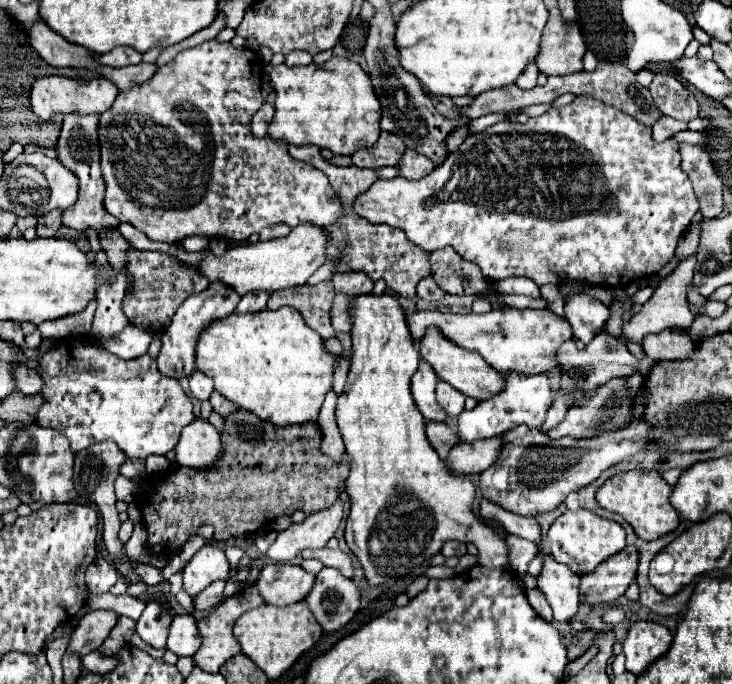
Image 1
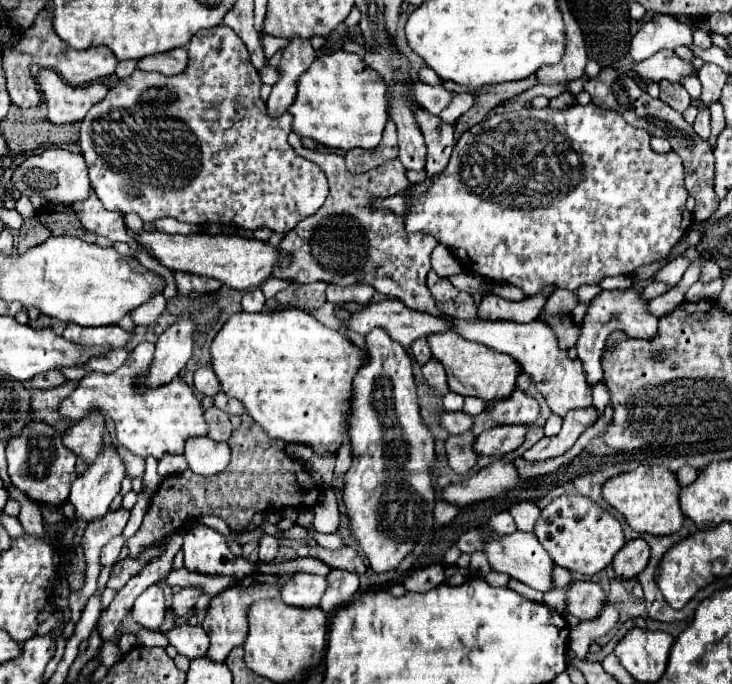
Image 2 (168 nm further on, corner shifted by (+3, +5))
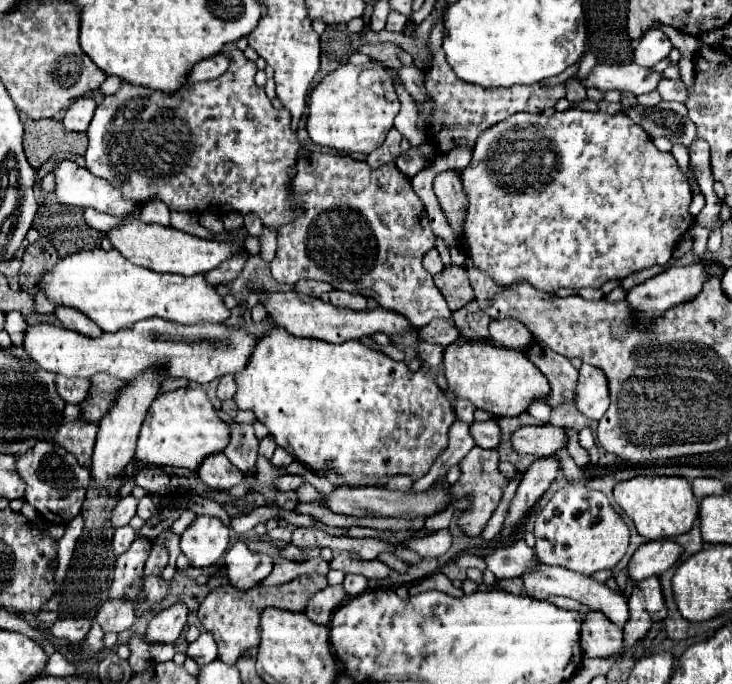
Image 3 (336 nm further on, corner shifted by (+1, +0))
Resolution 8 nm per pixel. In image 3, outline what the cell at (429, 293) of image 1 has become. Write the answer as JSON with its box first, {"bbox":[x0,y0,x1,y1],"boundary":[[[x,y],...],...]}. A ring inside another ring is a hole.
{"bbox":[434,262,474,312],"boundary":[[[450,262],[450,266],[446,266],[442,272],[434,276],[434,284],[446,298],[448,308],[452,312],[464,308],[470,300],[474,300],[474,290],[468,282],[468,274],[464,266],[456,266]]]}

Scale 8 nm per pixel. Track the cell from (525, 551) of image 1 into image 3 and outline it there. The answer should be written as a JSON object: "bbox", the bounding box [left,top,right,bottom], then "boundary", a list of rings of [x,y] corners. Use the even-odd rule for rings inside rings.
{"bbox":[486,540,538,580],"boundary":[[[516,540],[514,544],[494,548],[494,552],[486,556],[486,562],[500,580],[522,578],[526,572],[536,570],[538,562],[534,562],[534,556],[534,550],[524,540]]]}

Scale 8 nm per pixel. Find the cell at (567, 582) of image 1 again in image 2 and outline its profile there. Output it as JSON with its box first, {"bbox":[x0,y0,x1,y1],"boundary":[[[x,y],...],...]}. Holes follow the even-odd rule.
{"bbox":[566,581,606,619],"boundary":[[[574,581],[566,585],[566,609],[570,615],[584,619],[594,619],[606,603],[606,595],[600,585],[592,581]]]}

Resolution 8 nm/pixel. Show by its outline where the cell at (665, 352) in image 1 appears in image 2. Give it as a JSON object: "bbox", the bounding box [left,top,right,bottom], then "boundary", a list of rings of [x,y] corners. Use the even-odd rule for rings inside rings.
{"bbox":[578,289,658,385],"boundary":[[[640,289],[626,291],[600,291],[588,305],[588,311],[580,323],[580,339],[578,339],[578,357],[584,363],[584,371],[588,375],[588,383],[594,385],[602,379],[602,349],[604,341],[614,329],[624,329],[628,337],[634,339],[654,339],[658,335],[658,317],[646,313],[646,301],[640,299]]]}

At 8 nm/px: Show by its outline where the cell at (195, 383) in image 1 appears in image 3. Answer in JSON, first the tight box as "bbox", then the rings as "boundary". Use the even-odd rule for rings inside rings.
{"bbox":[218,376,236,400],"boundary":[[[224,376],[218,384],[218,398],[220,400],[228,400],[228,398],[234,398],[234,392],[236,392],[236,380],[234,376]]]}

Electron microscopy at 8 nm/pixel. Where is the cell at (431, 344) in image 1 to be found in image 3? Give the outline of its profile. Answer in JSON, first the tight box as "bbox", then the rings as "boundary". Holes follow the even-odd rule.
{"bbox":[444,342,550,416],"boundary":[[[462,342],[462,344],[450,344],[444,352],[444,368],[446,368],[446,380],[448,380],[448,390],[454,392],[460,398],[470,400],[476,408],[486,410],[494,416],[520,416],[528,410],[528,406],[534,400],[546,400],[550,392],[550,384],[546,384],[546,376],[526,358],[524,352],[510,350],[504,346],[494,346],[492,342]]]}

